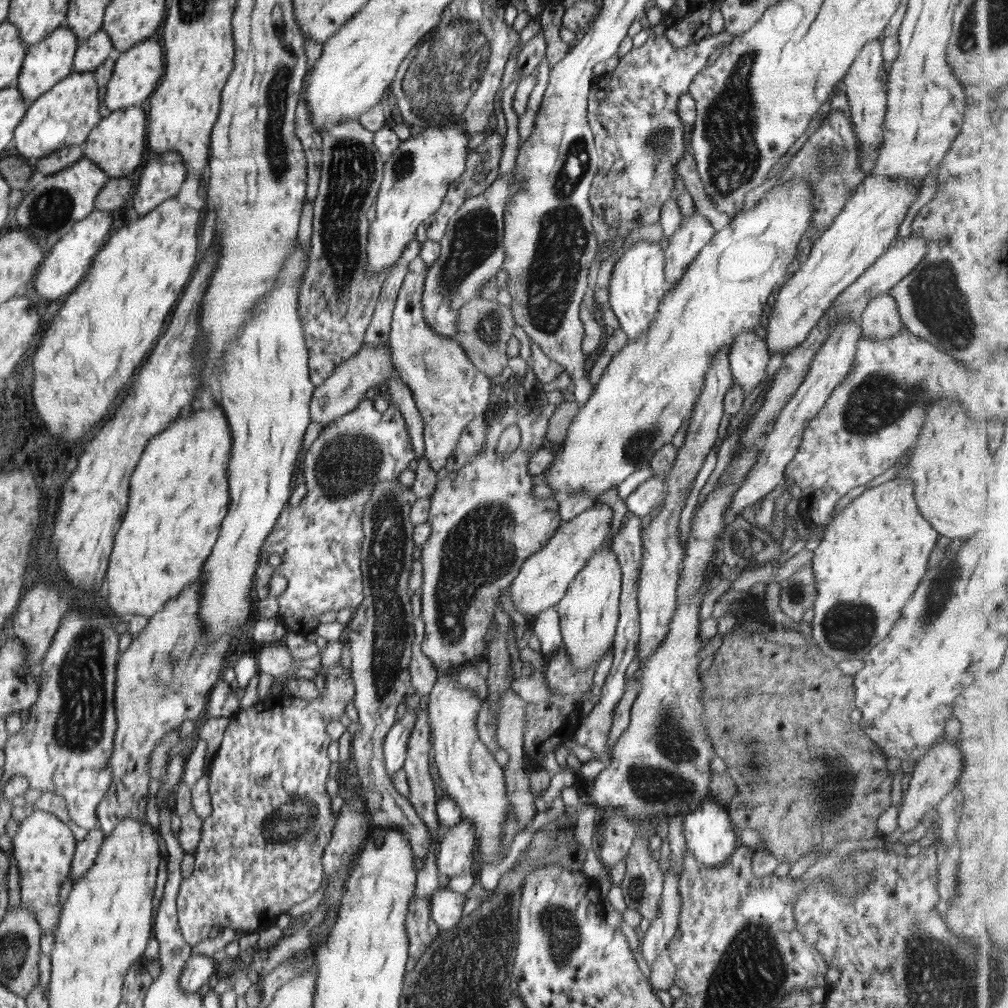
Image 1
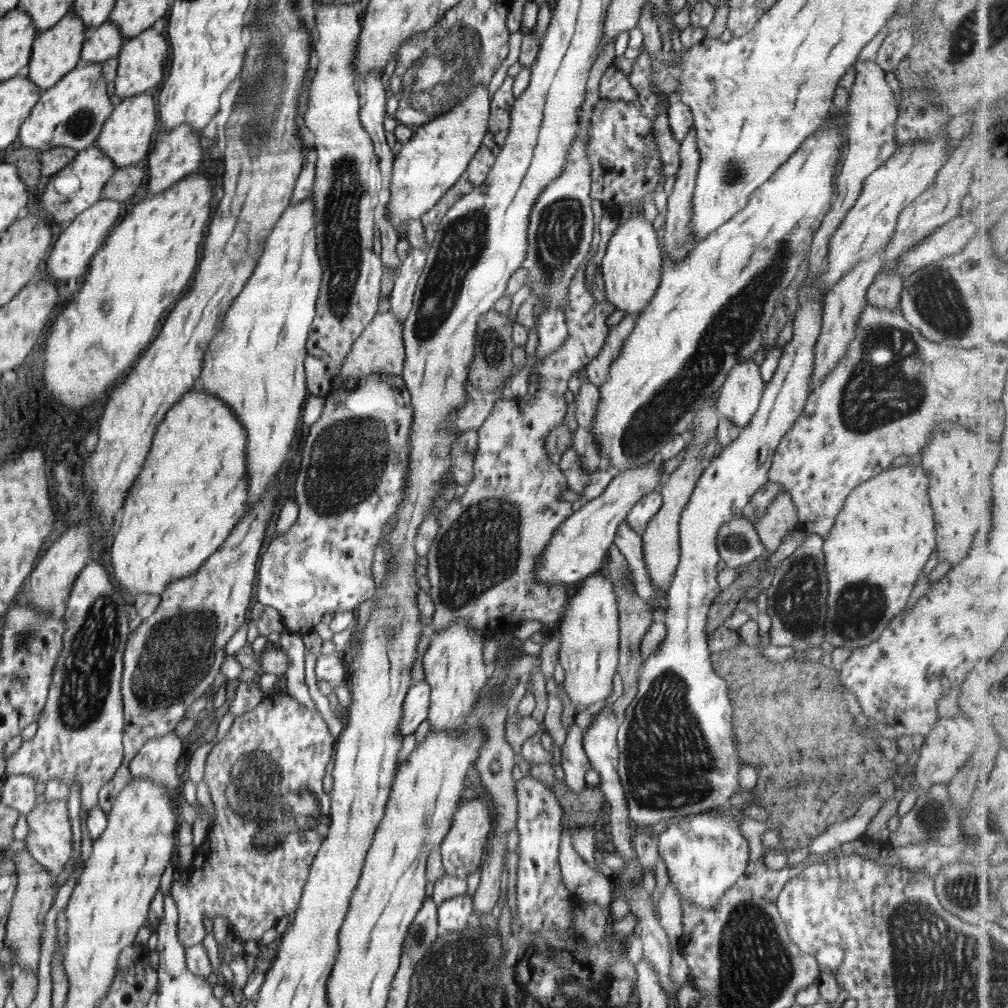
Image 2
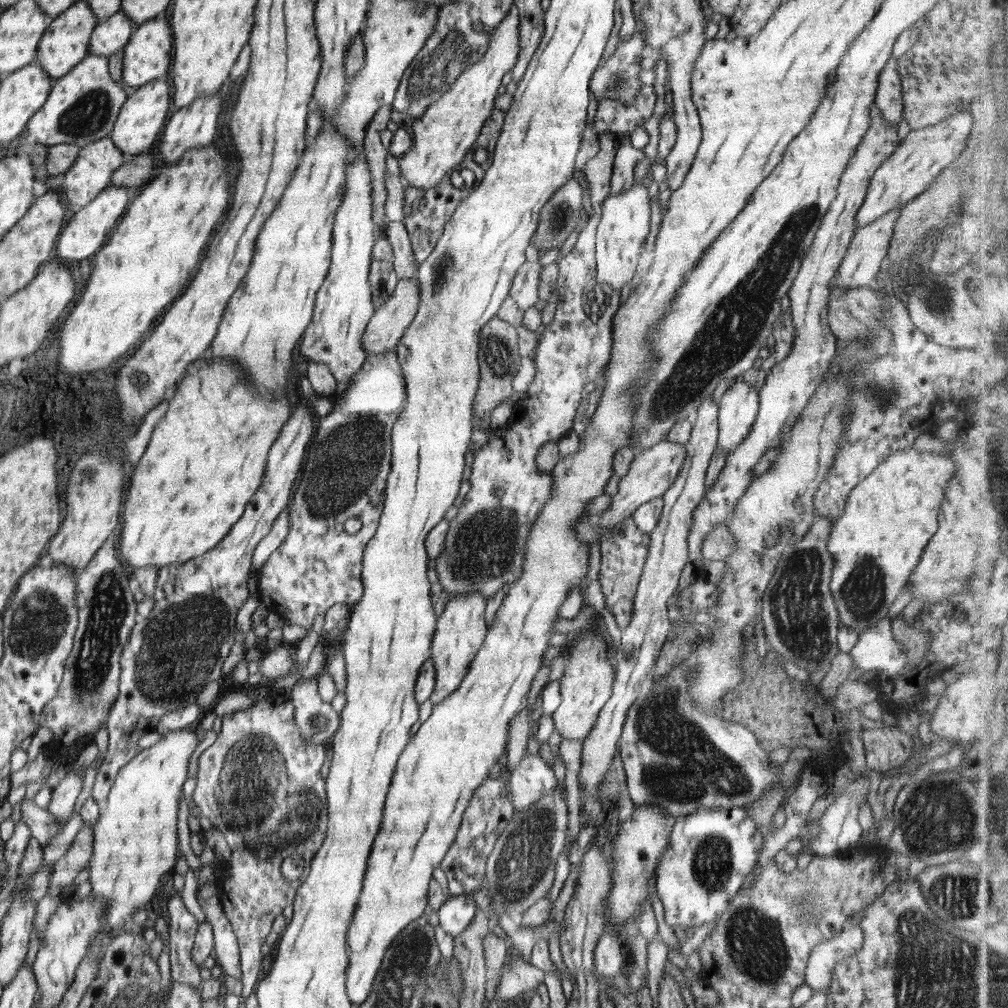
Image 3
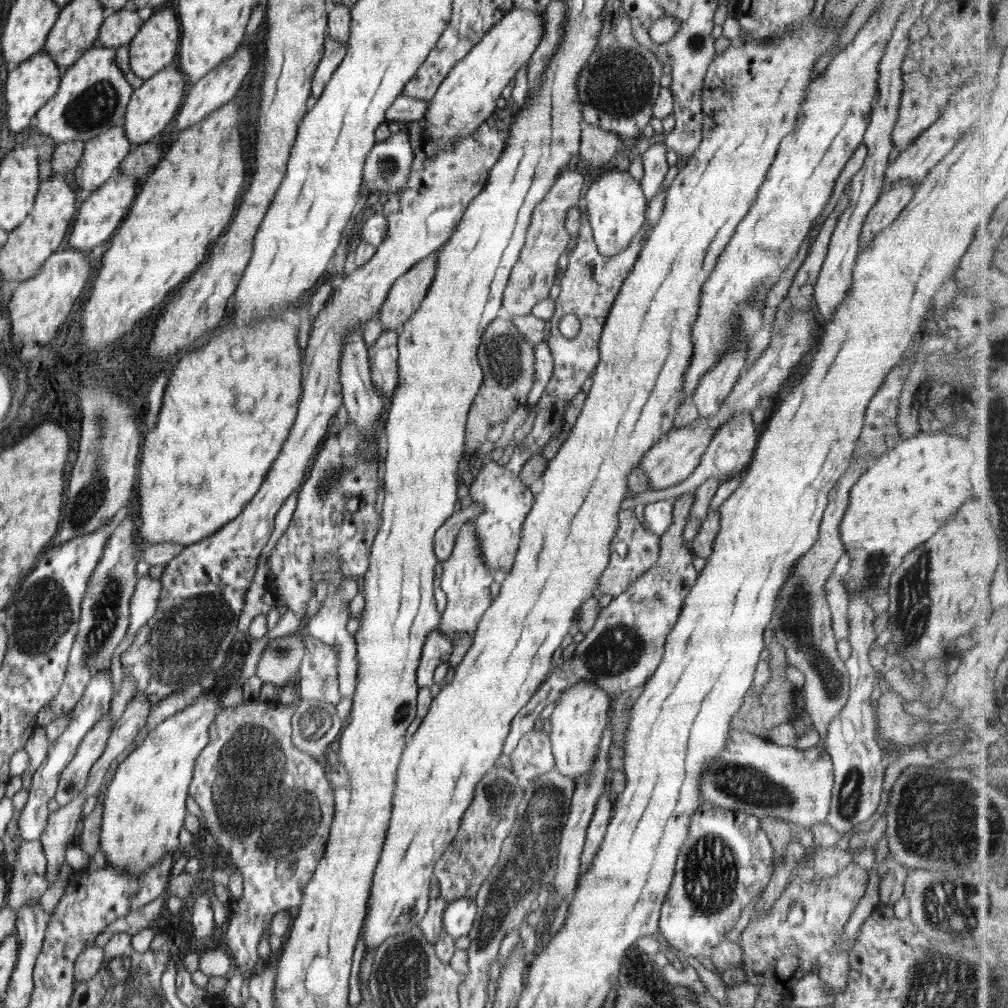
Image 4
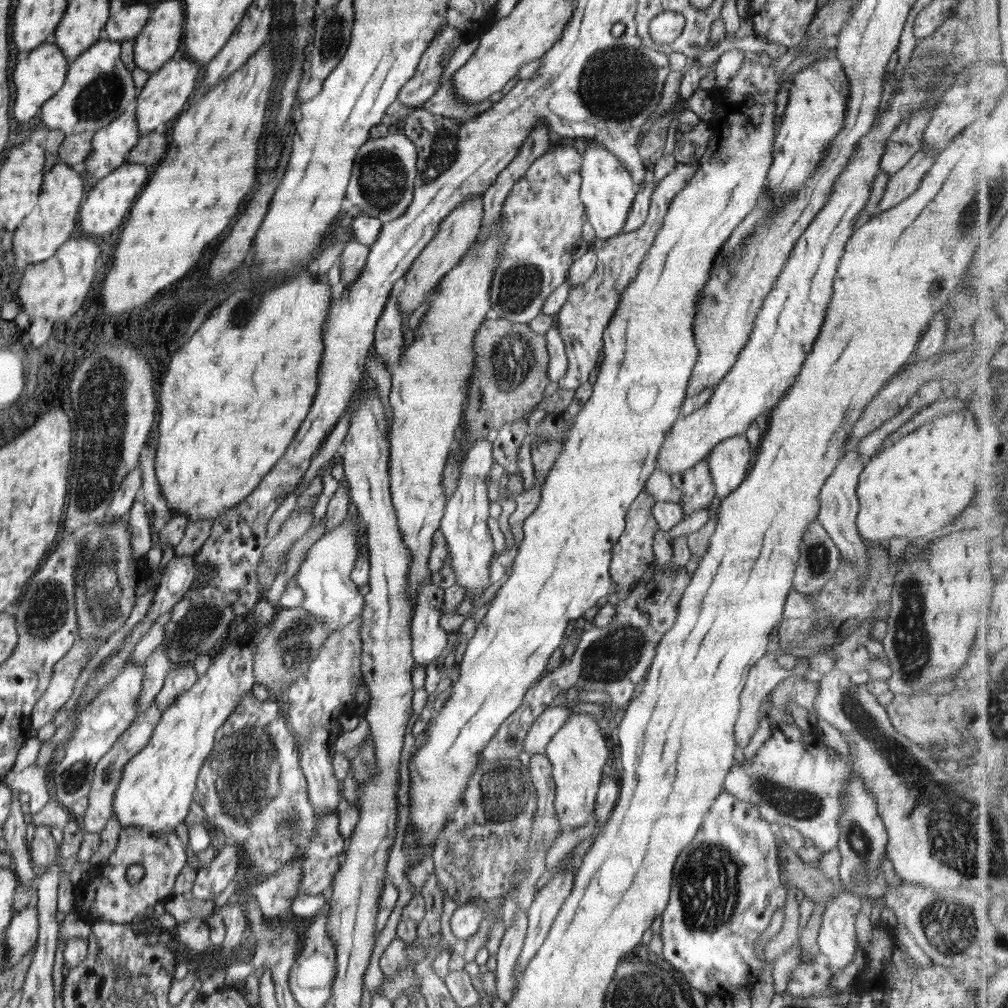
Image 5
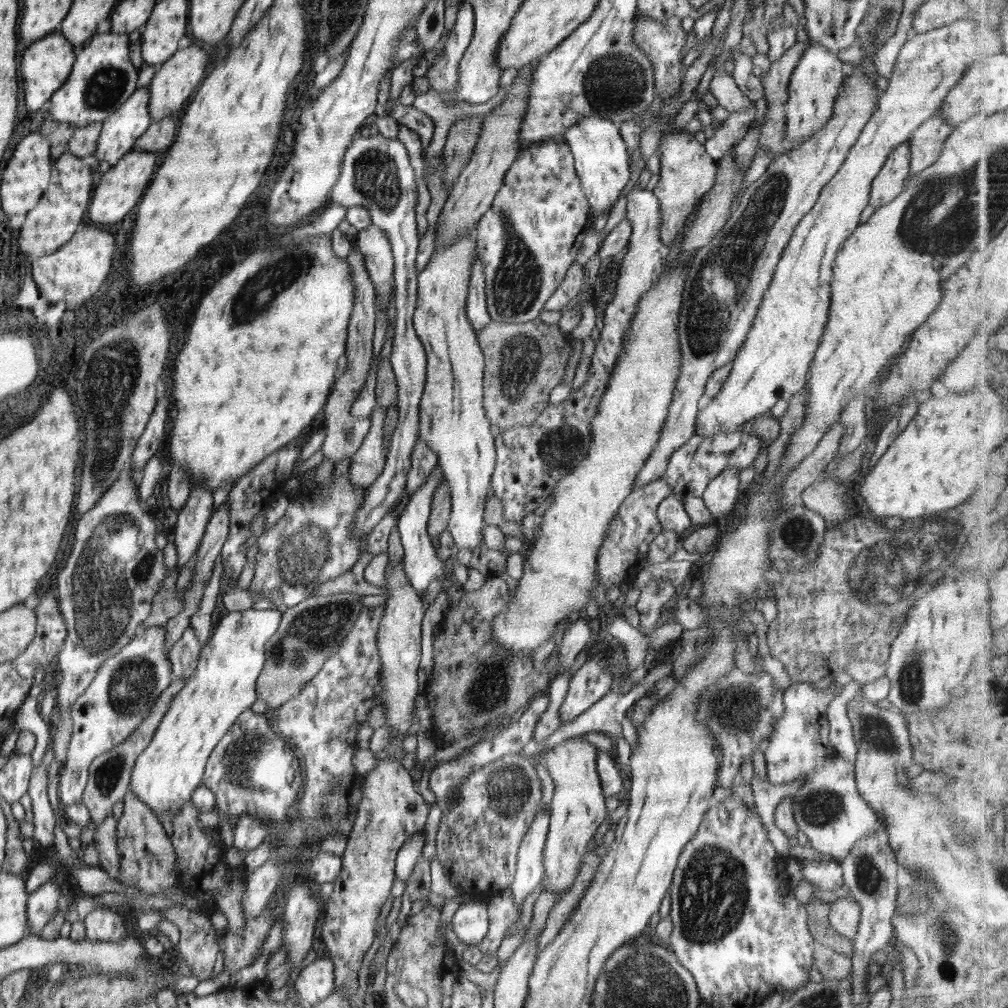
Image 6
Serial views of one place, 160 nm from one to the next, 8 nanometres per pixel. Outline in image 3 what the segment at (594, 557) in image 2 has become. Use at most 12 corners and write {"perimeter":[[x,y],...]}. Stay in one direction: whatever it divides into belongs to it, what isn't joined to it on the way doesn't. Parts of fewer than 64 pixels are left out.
{"perimeter":[[666,438],[636,452],[600,530],[662,497],[684,467],[685,445]]}

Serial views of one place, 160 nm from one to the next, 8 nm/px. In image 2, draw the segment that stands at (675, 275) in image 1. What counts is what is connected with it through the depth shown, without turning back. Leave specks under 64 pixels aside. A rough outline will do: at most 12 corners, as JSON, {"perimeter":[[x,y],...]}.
{"perimeter":[[694,125],[679,142],[679,167],[667,198],[661,246],[684,260],[700,157]]}

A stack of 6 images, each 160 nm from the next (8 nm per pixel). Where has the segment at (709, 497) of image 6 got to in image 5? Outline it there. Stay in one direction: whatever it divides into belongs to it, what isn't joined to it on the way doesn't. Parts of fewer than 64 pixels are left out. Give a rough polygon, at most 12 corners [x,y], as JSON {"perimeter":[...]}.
{"perimeter":[[745,433],[717,444],[708,470],[718,500],[740,487],[750,468]]}

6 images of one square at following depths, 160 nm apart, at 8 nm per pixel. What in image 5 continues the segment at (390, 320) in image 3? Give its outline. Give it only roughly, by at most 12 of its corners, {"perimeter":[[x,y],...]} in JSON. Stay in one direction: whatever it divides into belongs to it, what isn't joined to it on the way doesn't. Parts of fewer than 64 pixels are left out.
{"perimeter":[[482,196],[444,217],[398,297],[416,311],[482,231]]}

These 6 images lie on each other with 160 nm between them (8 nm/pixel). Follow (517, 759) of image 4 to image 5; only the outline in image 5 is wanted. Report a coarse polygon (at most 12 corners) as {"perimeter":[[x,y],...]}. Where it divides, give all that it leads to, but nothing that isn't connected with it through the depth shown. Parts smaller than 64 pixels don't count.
{"perimeter":[[559,705],[540,713],[523,742],[523,758],[546,745],[572,716]]}

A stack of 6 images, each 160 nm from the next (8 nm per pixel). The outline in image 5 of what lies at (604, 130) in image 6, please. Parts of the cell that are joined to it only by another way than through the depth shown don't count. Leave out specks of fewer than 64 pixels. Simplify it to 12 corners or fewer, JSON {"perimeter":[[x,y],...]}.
{"perimeter":[[588,139],[579,197],[604,240],[620,234],[637,195],[627,168]]}

